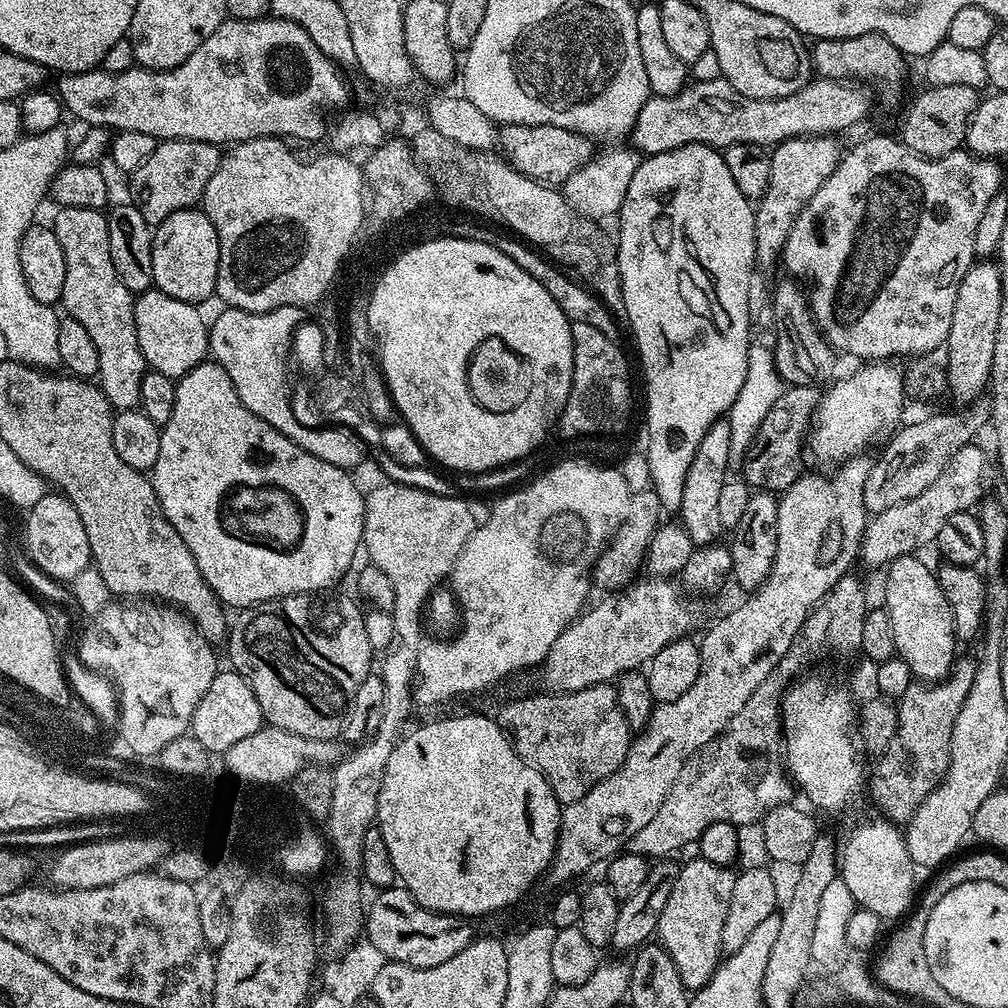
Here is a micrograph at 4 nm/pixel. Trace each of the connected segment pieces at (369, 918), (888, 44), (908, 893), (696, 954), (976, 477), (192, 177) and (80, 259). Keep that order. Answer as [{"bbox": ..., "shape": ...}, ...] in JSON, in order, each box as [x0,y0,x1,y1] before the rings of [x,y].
[{"bbox":[366,886,473,968],"shape":[[[403,886],[386,888],[377,891],[375,895],[376,901],[372,905],[369,903],[366,908],[366,938],[382,950],[388,962],[409,964],[415,968],[442,966],[442,962],[450,962],[454,954],[466,950],[466,946],[470,946],[473,942],[471,919],[449,916],[447,912],[432,912],[428,908],[423,908]]]},{"bbox":[810,32,906,109],"shape":[[[871,32],[854,38],[817,39],[811,45],[810,51],[812,66],[817,77],[845,82],[863,82],[875,93],[878,100],[878,95],[880,95],[880,100],[886,107],[898,107],[897,109],[901,107],[902,101],[905,99],[904,64],[906,64],[906,57],[901,54],[889,37]]]},{"bbox":[838,819,918,922],"shape":[[[879,819],[866,821],[849,834],[844,848],[842,844],[838,872],[859,907],[874,910],[874,914],[878,914],[881,921],[896,922],[913,907],[914,897],[918,892],[918,872],[908,853],[905,833],[893,821]]]},{"bbox":[656,860,737,990],"shape":[[[690,860],[683,866],[685,868],[681,867],[676,873],[676,881],[666,902],[666,910],[662,910],[662,918],[656,927],[656,936],[658,943],[670,954],[670,958],[674,958],[674,966],[678,966],[678,978],[682,978],[684,987],[695,990],[706,986],[720,966],[722,925],[726,922],[726,910],[730,910],[730,893],[734,891],[737,873],[731,867],[709,860]]]},{"bbox":[859,442,994,569],"shape":[[[973,442],[959,448],[942,470],[942,474],[938,474],[938,479],[929,488],[922,490],[918,498],[898,502],[898,506],[890,506],[890,510],[875,513],[864,527],[859,559],[865,560],[872,568],[883,569],[899,556],[919,553],[919,548],[924,548],[927,544],[929,547],[950,514],[975,509],[976,503],[990,487],[992,468],[994,472],[993,461],[988,461],[987,454],[978,445],[979,443]]]},{"bbox":[127,140,222,225],"shape":[[[162,140],[154,154],[127,177],[130,202],[150,225],[158,225],[170,214],[183,208],[196,208],[203,201],[204,191],[218,170],[222,152],[217,145],[197,140]]]},{"bbox":[50,206,146,410],"shape":[[[70,206],[57,207],[56,217],[50,221],[50,227],[55,232],[58,242],[62,242],[62,250],[66,254],[66,286],[62,286],[60,304],[67,315],[73,316],[82,327],[90,333],[94,347],[98,349],[98,366],[100,389],[108,395],[113,409],[132,410],[140,402],[140,383],[146,371],[144,355],[138,346],[138,330],[134,326],[134,306],[136,301],[133,293],[118,278],[114,270],[114,258],[110,258],[110,230],[107,215],[98,208],[83,208]]]}]

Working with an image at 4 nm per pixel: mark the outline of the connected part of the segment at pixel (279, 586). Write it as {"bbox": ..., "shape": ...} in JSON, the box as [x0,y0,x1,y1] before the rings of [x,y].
{"bbox":[150,362,365,610],"shape":[[[205,362],[176,380],[174,414],[162,425],[158,462],[150,470],[152,488],[164,516],[190,546],[202,578],[221,604],[243,610],[263,600],[296,596],[300,592],[323,593],[344,576],[364,538],[365,493],[352,481],[351,471],[314,458],[302,446],[278,434],[242,406],[234,382],[215,362]]]}

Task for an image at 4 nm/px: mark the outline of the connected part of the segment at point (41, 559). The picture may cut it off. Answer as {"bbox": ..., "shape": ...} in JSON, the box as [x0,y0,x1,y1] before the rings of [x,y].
{"bbox":[24,494,93,582],"shape":[[[45,494],[33,503],[26,513],[24,524],[24,544],[28,547],[27,559],[45,572],[50,578],[61,582],[71,582],[82,570],[93,563],[90,542],[86,538],[86,526],[78,518],[78,510],[59,494]]]}

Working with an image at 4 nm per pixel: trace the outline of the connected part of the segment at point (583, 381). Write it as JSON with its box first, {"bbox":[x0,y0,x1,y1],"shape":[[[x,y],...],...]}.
{"bbox":[558,322,632,436],"shape":[[[586,322],[572,325],[572,345],[574,346],[574,374],[566,406],[558,421],[558,432],[564,436],[608,436],[620,432],[632,416],[632,384],[628,381],[628,360],[613,337],[602,334],[595,326]]]}

